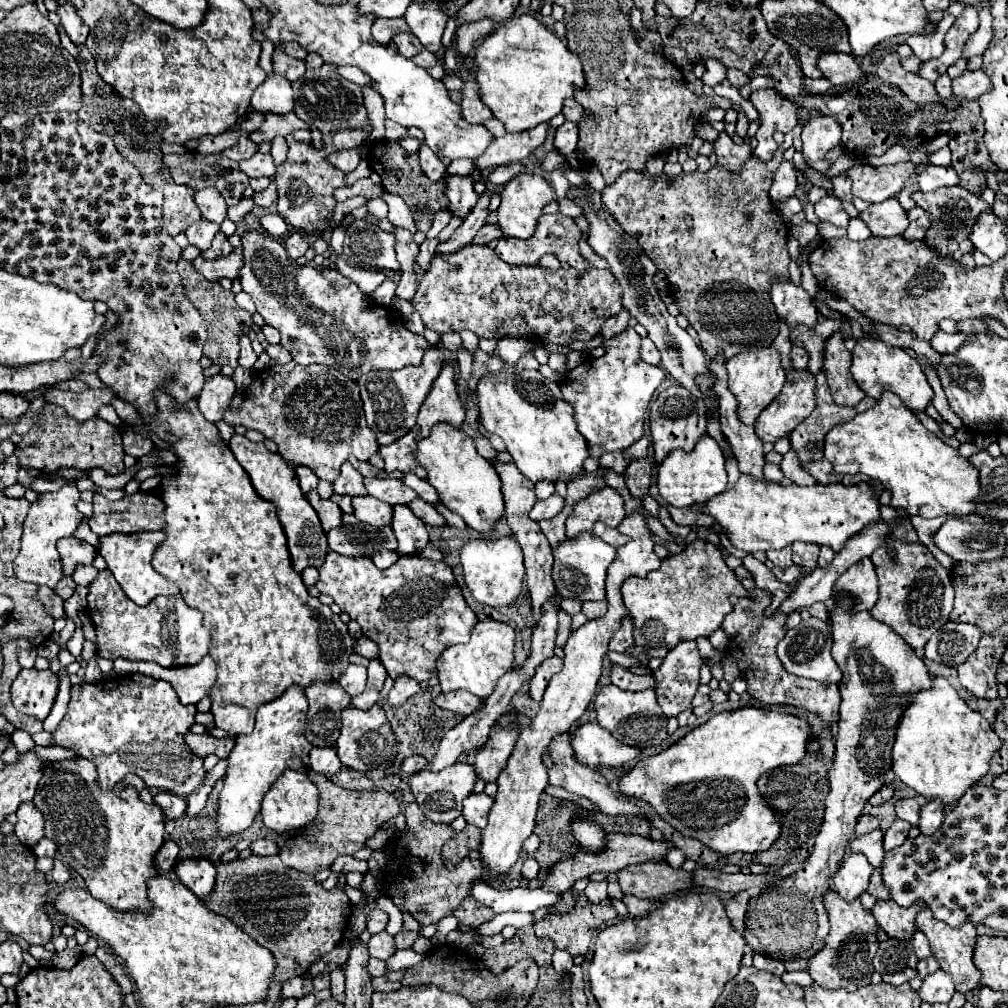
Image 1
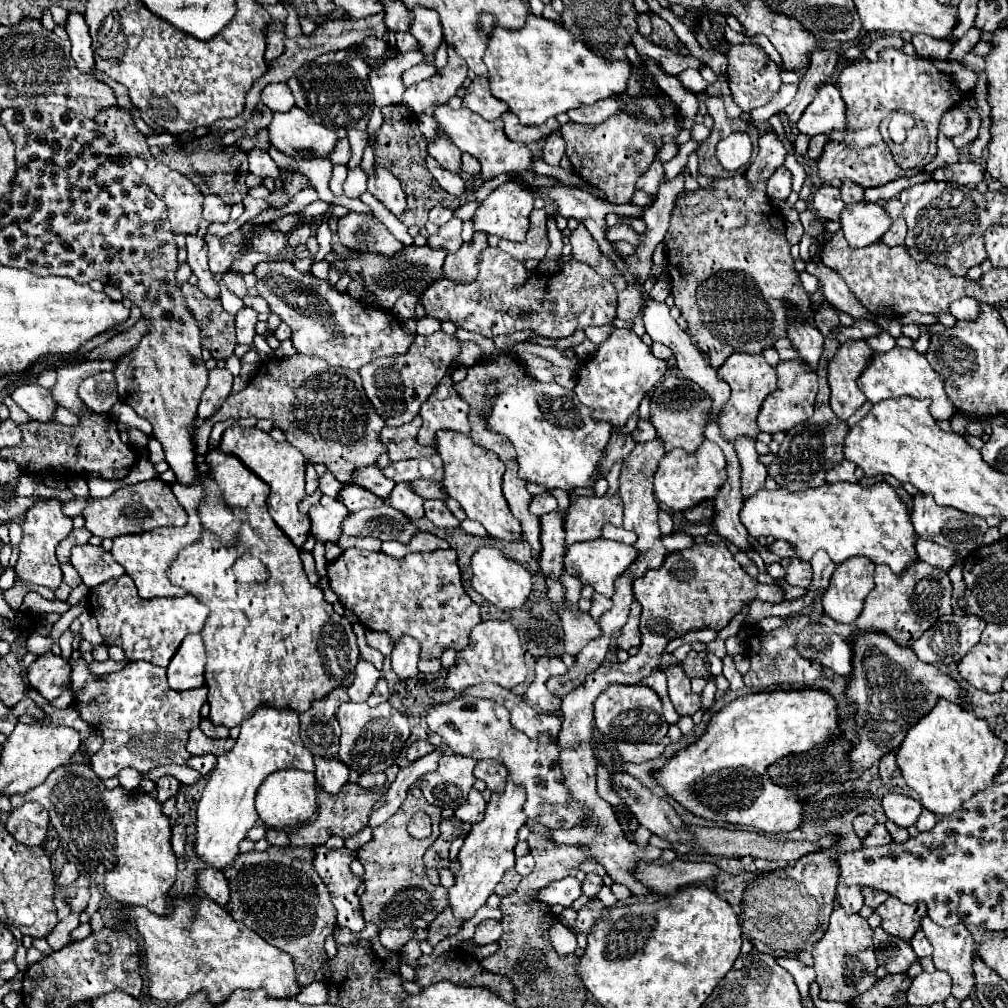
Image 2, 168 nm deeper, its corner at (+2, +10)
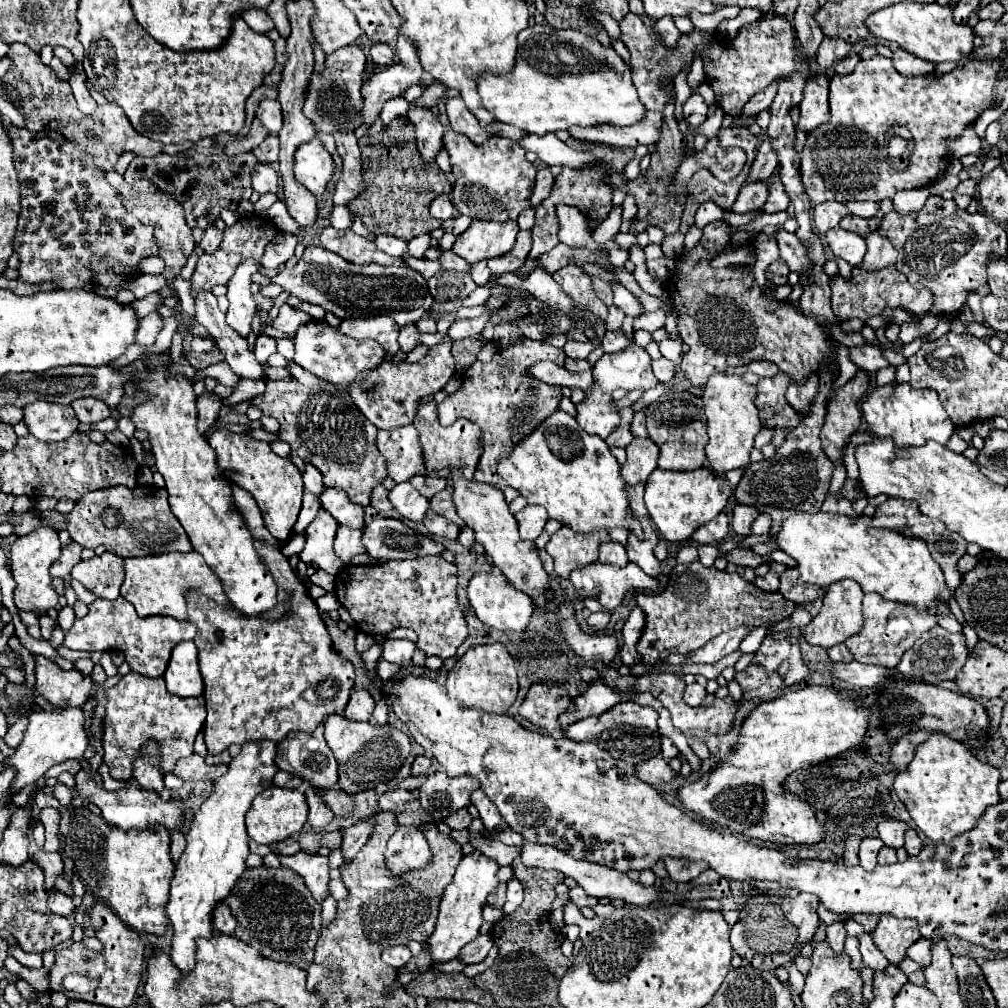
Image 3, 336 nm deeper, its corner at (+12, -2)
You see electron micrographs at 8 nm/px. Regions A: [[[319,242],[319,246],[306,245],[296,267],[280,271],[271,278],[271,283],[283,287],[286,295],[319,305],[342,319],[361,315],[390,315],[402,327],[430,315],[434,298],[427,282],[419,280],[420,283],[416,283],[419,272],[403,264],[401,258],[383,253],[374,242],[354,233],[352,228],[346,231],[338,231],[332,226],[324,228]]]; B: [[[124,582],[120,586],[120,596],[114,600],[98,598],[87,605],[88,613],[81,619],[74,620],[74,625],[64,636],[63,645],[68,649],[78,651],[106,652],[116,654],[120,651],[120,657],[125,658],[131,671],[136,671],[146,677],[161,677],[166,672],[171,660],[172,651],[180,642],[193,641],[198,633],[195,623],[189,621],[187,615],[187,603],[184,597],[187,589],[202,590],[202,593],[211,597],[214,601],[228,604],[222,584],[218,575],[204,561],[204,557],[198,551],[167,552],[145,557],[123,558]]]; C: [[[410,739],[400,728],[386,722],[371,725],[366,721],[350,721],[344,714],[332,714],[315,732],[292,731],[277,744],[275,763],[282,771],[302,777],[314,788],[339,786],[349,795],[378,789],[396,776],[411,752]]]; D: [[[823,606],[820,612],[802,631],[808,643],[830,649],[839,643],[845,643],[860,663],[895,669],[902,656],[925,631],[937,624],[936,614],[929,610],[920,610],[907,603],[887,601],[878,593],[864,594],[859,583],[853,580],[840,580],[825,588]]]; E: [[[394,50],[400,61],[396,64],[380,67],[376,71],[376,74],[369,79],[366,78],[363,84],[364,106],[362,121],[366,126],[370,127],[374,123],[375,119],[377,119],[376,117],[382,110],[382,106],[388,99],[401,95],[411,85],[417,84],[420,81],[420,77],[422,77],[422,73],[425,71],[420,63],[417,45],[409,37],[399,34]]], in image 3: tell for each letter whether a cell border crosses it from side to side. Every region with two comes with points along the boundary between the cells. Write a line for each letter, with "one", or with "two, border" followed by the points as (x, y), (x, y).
A: two, border (320, 246), (332, 250), (356, 263), (402, 264)
B: two, border (120, 596), (125, 598), (140, 616), (167, 614), (178, 619), (188, 620)
C: two, border (323, 723), (324, 738), (336, 762), (337, 785)
D: two, border (864, 594), (861, 599), (860, 610), (862, 624), (845, 642)
E: one

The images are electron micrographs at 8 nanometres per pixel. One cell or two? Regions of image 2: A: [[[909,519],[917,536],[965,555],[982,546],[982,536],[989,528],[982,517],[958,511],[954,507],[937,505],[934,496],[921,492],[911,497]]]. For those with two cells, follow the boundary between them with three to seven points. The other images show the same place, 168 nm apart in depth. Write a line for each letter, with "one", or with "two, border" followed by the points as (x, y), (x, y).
A: one

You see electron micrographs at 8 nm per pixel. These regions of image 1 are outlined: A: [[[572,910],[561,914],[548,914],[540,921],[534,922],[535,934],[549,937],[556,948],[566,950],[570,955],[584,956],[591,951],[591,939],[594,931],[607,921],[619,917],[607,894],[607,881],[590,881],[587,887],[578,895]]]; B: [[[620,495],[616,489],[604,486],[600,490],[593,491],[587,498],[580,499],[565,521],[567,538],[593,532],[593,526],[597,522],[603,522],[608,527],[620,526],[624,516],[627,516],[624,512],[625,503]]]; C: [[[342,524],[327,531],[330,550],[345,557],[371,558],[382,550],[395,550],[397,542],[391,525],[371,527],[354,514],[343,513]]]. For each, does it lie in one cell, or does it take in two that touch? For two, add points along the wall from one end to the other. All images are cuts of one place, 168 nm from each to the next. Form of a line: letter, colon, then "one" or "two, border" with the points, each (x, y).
A: two, border (583, 892), (592, 902), (600, 902), (608, 898)
B: one
C: one

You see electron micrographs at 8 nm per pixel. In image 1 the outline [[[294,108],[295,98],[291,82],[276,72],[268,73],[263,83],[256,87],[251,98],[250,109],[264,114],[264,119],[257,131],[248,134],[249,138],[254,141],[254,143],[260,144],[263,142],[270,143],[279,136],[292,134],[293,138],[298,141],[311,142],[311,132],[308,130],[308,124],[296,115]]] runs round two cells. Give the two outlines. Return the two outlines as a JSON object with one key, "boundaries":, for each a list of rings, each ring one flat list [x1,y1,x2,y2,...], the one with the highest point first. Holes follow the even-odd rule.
{"boundaries":[[[276,72,268,73,251,98,250,109,262,114,284,115,294,112,294,108,295,98,291,82]],[[296,112,280,114,264,114,260,128,248,134,254,143,270,143,279,136,291,135,298,141,311,142,311,132,308,130,307,122,300,119]]]}

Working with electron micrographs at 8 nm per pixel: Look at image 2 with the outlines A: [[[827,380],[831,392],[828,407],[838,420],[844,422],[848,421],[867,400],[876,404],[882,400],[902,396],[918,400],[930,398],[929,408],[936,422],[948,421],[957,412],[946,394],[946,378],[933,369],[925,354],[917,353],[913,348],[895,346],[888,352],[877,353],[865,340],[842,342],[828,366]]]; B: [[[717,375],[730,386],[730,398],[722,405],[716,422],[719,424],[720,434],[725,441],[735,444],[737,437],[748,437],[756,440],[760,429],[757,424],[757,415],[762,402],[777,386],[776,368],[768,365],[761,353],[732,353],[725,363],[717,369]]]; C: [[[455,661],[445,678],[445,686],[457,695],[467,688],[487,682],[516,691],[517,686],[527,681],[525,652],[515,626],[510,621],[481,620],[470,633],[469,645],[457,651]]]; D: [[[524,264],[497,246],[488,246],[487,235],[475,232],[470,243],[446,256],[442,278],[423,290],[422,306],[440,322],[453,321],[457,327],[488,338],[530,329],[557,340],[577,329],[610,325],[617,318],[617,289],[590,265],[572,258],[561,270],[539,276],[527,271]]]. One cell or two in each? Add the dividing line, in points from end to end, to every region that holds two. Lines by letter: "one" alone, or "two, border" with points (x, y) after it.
A: two, border (876, 352), (856, 379), (859, 390), (867, 399)
B: one
C: one
D: two, border (487, 245), (478, 258), (478, 271), (472, 281), (463, 284), (443, 275)

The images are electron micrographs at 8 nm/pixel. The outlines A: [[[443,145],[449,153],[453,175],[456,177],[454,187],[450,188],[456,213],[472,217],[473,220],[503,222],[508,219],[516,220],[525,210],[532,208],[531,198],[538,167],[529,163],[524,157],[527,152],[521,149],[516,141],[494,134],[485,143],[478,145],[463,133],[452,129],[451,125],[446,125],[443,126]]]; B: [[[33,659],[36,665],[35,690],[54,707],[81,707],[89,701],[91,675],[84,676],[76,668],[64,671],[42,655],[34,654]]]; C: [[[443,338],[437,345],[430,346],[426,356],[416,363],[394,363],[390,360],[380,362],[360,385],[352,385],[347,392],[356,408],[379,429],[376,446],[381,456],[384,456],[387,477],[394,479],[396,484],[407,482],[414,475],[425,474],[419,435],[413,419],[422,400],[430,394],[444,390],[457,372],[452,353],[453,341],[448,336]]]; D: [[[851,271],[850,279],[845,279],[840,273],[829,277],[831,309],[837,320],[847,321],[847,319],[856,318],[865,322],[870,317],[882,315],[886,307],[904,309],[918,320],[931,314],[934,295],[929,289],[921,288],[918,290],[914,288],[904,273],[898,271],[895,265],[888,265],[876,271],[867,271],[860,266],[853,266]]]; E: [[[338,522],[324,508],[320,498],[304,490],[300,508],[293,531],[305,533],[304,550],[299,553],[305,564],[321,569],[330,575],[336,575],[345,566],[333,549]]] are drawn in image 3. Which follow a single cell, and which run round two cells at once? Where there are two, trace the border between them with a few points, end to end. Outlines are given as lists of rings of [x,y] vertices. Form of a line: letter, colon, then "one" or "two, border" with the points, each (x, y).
A: one
B: one
C: two, border (412, 424), (405, 424), (402, 427), (387, 431), (379, 430)
D: one
E: two, border (320, 507), (304, 529), (305, 532)

